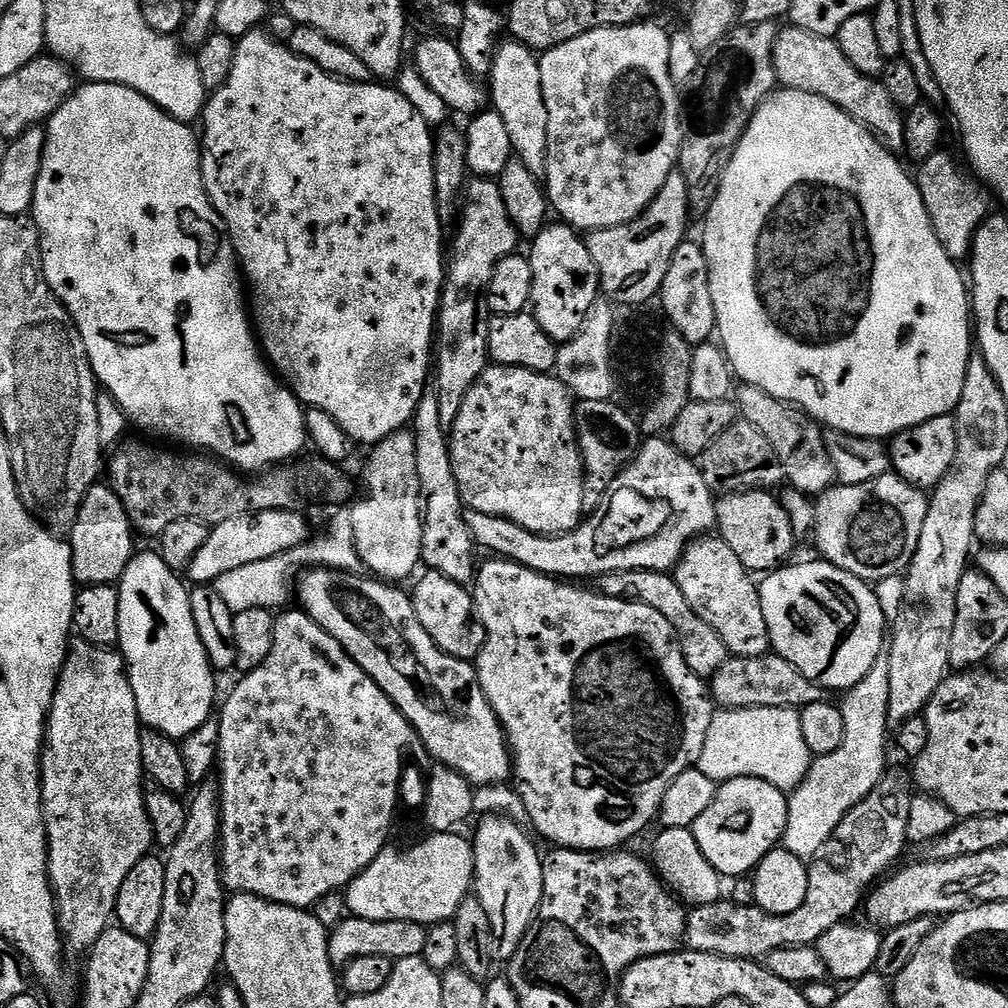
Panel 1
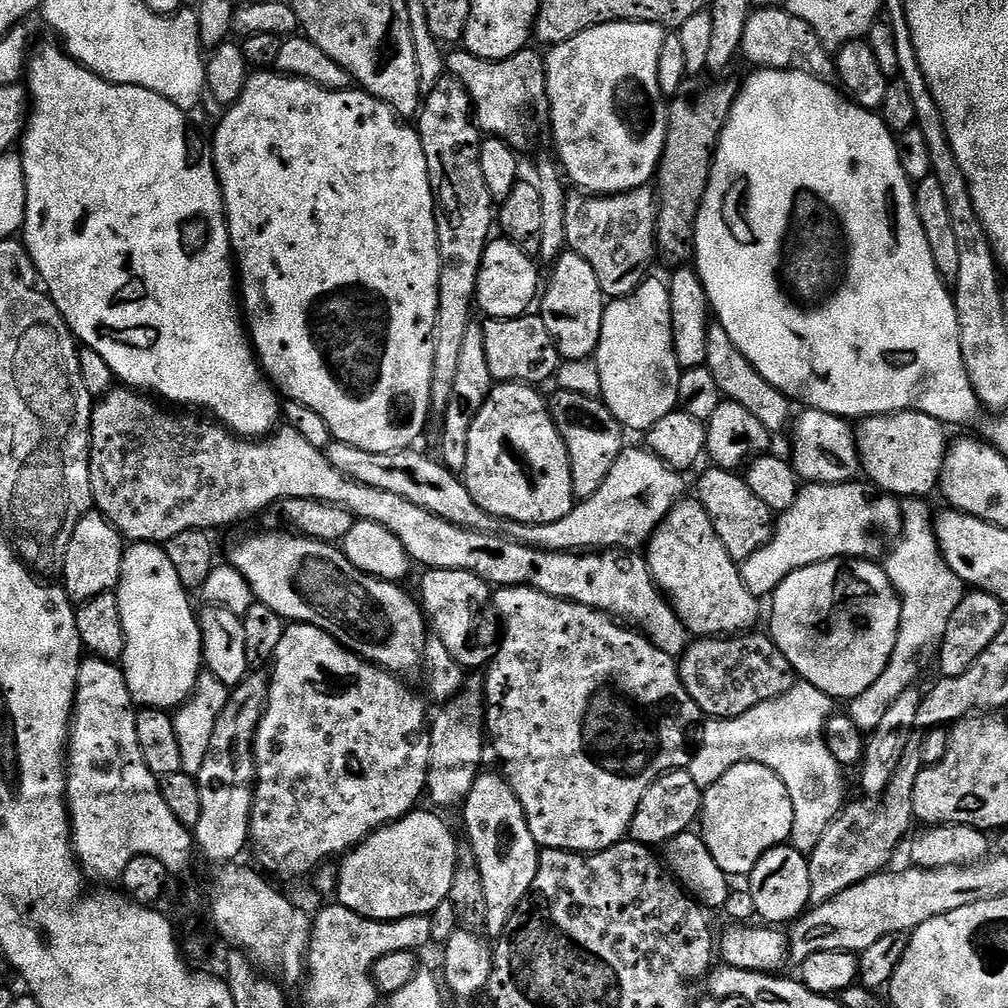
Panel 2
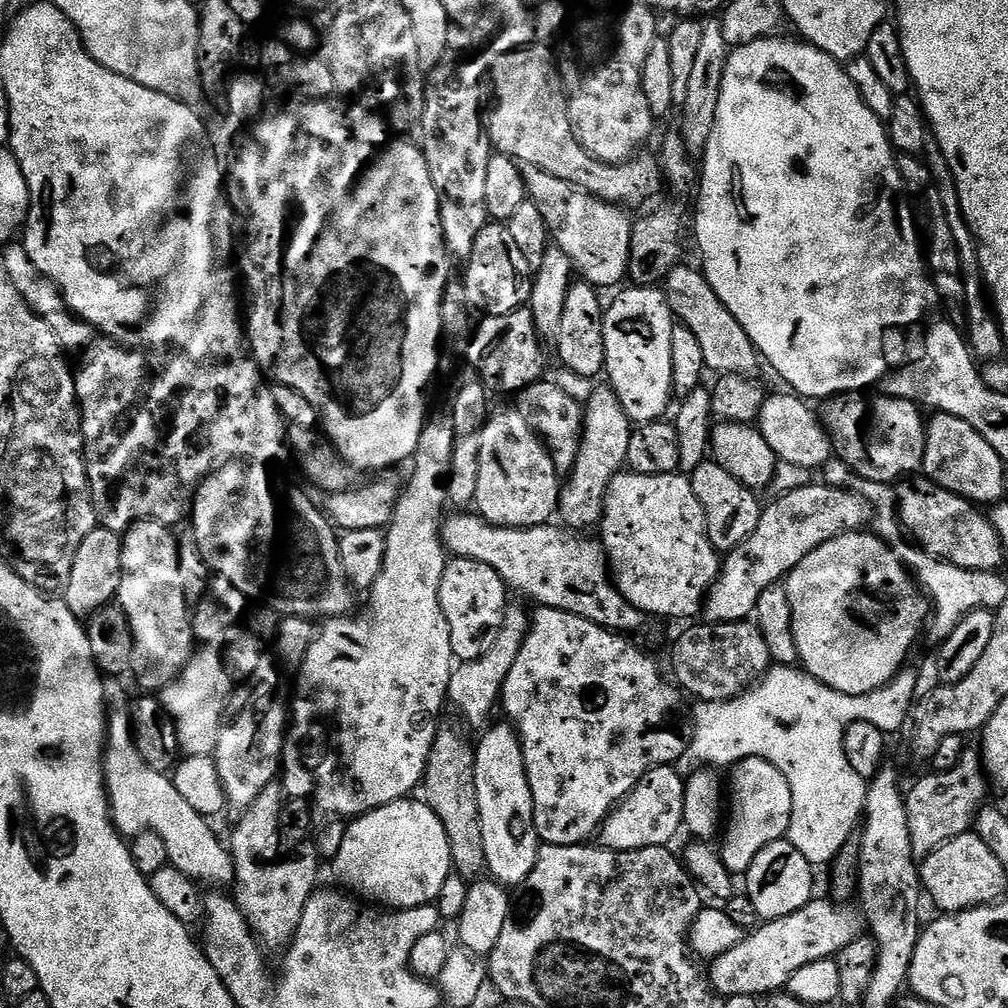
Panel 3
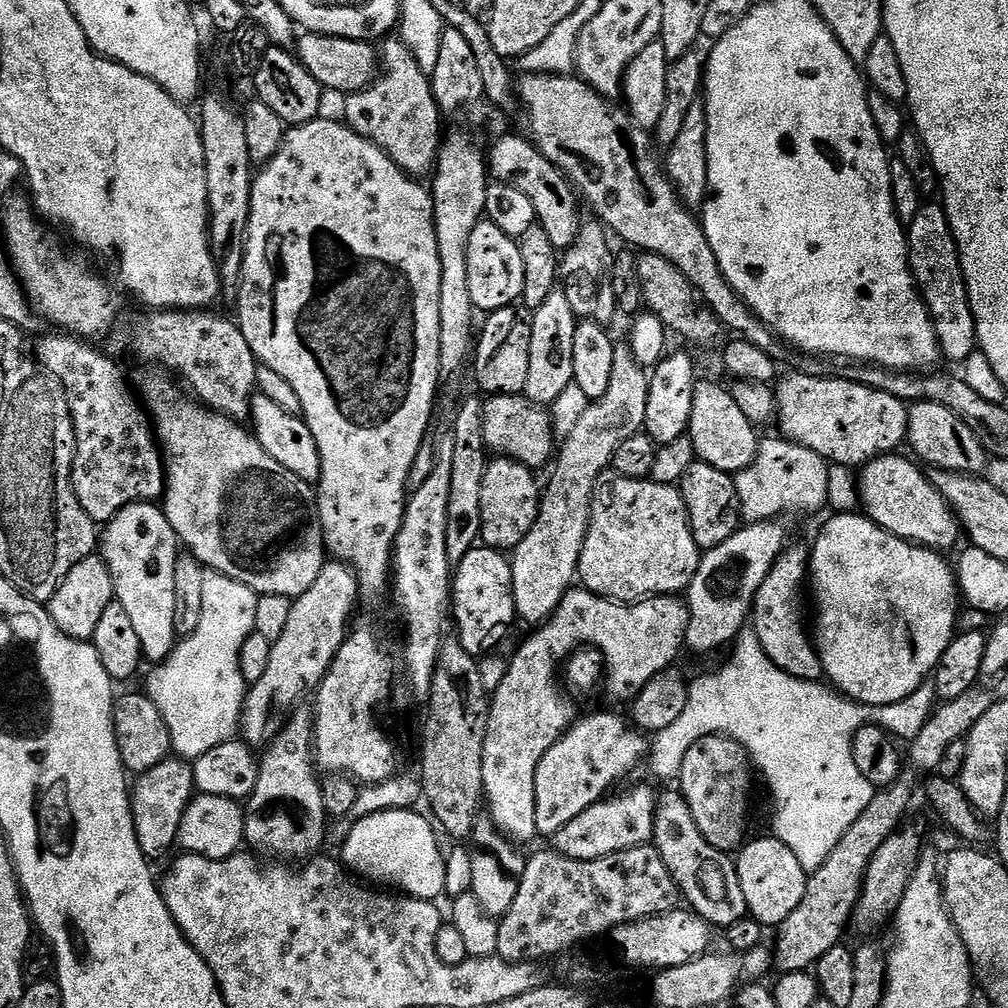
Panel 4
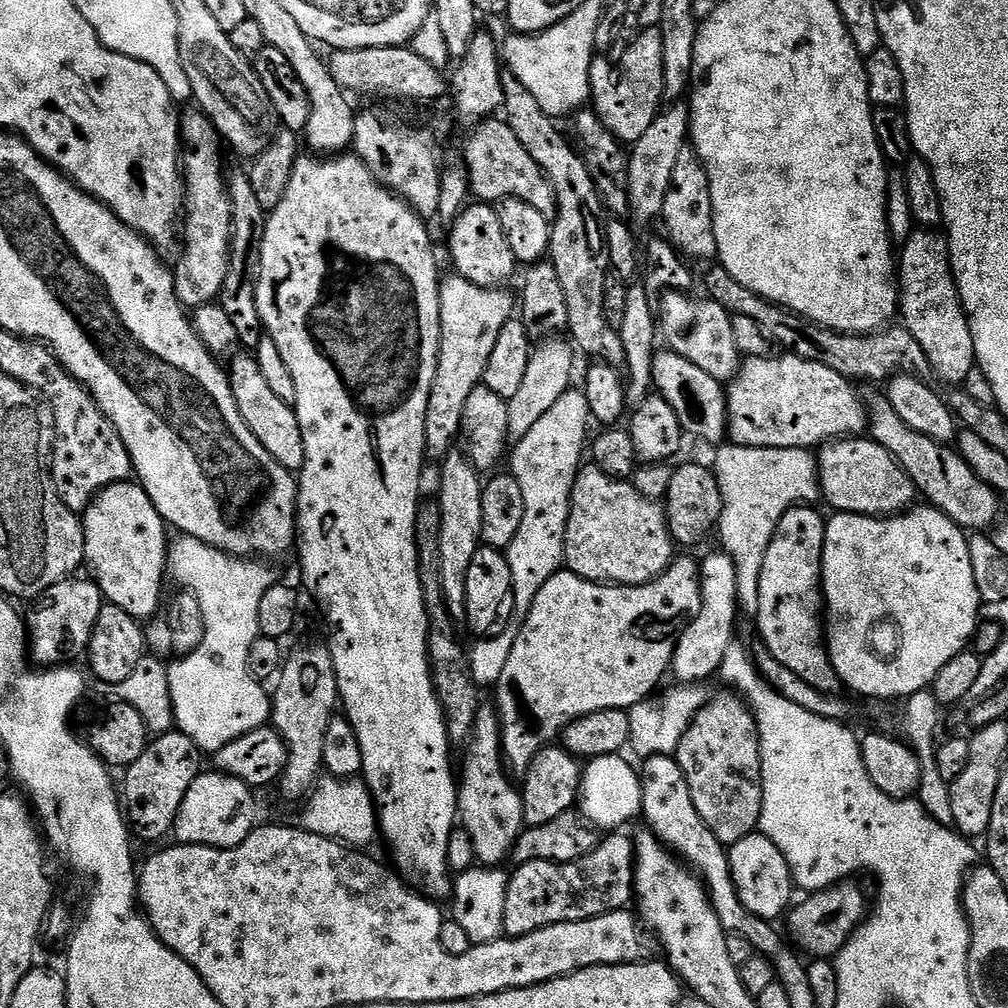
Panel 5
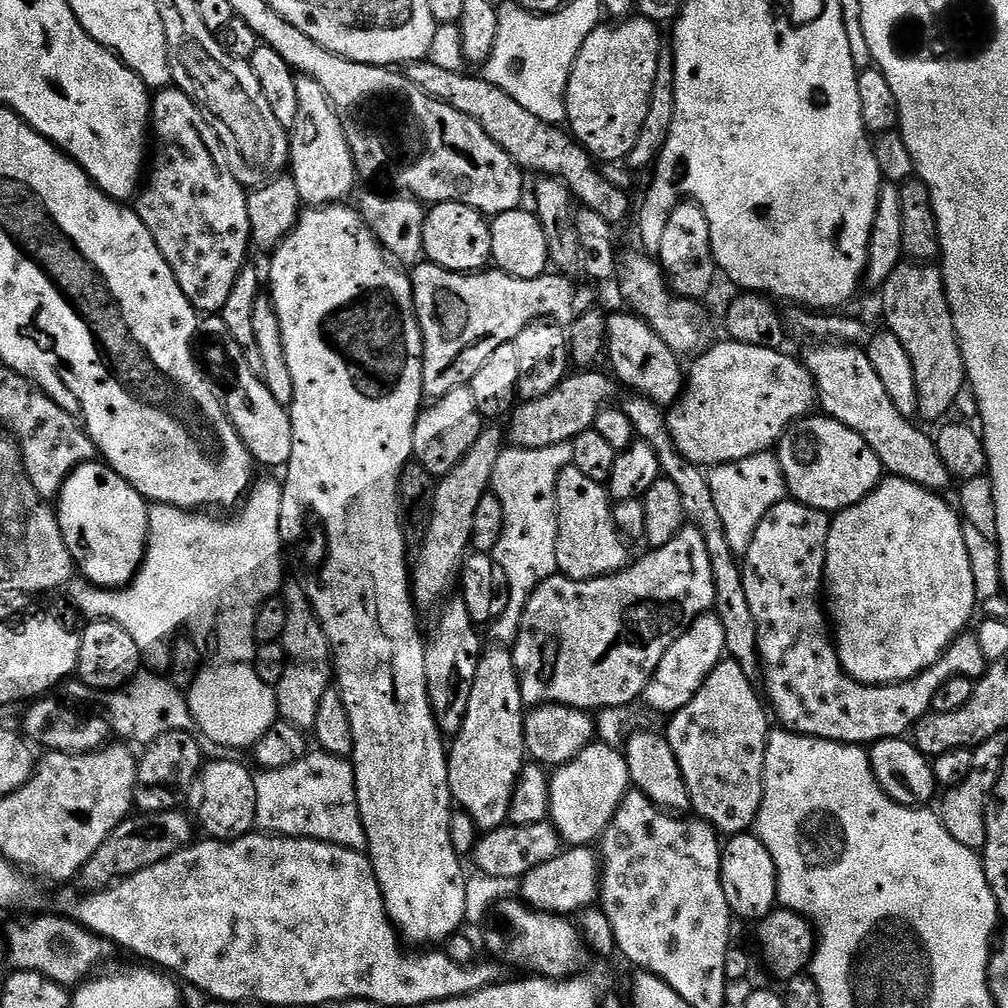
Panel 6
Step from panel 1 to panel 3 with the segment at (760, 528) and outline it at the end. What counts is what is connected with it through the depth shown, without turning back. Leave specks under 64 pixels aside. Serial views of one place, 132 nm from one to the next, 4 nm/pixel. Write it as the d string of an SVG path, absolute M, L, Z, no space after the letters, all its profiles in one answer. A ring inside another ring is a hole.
M705 460L691 472L690 479L694 486L694 495L698 502L702 502L708 537L717 552L727 554L734 551L742 542L746 542L746 538L750 538L750 534L754 534L754 530L758 530L762 511L762 503L756 497L759 495L716 464L715 460Z

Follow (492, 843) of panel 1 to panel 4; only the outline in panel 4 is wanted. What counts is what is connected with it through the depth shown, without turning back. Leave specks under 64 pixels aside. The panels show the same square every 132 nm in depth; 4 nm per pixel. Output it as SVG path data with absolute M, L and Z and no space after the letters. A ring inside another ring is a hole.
M573 586L568 589L568 593L564 595L562 600L558 602L558 608L554 610L552 617L545 624L539 625L520 645L516 648L516 653L512 656L512 661L508 664L508 669L504 672L504 677L500 680L496 692L491 693L490 703L488 706L488 721L486 722L486 746L482 746L482 782L484 783L484 798L486 801L486 812L493 822L496 823L496 829L503 835L508 837L509 841L515 842L517 845L524 844L527 840L537 839L536 823L534 822L534 778L538 770L538 762L542 762L542 758L546 754L546 750L550 750L550 746L554 746L554 742L558 742L564 737L564 733L576 723L578 719L578 711L567 700L565 689L562 687L561 672L562 665L567 661L568 657L581 646L596 648L604 655L604 676L606 684L608 680L608 692L616 700L626 700L632 702L639 692L646 686L648 682L659 671L673 667L677 663L676 659L680 656L680 651L685 651L686 630L688 629L688 605L679 595L675 596L650 596L647 600L637 600L635 602L613 602L607 600L604 596L596 596L593 592L588 591L583 586Z

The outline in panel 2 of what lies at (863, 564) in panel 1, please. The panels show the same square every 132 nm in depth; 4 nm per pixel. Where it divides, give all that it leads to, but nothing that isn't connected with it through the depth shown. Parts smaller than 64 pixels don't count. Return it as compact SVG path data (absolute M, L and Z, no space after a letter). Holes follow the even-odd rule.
M871 483L808 484L799 489L796 502L779 513L772 540L758 554L743 561L744 581L750 594L771 597L794 570L823 560L874 560L887 557L904 533L901 501Z

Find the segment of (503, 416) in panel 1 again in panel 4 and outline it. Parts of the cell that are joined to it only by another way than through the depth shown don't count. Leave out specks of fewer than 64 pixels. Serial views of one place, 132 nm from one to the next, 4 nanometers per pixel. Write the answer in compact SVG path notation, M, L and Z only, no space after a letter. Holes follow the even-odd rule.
M507 458L489 459L486 478L482 478L482 526L479 543L497 552L511 553L530 534L540 513L541 485L536 485L537 473Z

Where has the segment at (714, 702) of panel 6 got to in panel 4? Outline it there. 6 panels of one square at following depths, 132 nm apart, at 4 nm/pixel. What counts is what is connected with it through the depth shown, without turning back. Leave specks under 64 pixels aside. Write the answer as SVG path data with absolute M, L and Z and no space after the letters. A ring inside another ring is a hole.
M703 736L690 750L686 750L686 759L682 762L678 790L686 798L690 806L690 814L694 814L694 822L698 822L698 830L702 830L702 838L710 842L719 852L735 853L745 843L744 831L748 828L748 799L752 796L752 776L754 768L748 759L748 751L737 740L728 736Z

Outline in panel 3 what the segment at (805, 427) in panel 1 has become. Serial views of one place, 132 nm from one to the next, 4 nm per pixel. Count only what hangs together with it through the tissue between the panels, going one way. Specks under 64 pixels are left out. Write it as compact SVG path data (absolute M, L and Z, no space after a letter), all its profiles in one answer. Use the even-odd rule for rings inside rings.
M680 262L676 268L670 270L667 277L662 280L662 289L666 302L672 311L673 316L679 323L694 334L698 347L702 349L705 369L709 373L716 372L717 377L721 376L743 376L745 378L756 378L761 374L762 357L756 351L754 342L742 330L738 318L726 310L722 298L714 294L714 286L704 277L699 267L687 268L686 263Z

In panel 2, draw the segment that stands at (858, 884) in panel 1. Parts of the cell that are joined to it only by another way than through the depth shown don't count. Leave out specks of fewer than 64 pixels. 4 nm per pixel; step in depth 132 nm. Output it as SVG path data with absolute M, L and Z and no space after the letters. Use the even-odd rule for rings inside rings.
M892 794L879 799L877 808L867 808L864 804L849 803L824 831L816 849L808 856L812 900L823 902L832 900L838 894L858 886L871 876L879 876L889 867L896 847L913 831L914 817L911 799L895 800Z

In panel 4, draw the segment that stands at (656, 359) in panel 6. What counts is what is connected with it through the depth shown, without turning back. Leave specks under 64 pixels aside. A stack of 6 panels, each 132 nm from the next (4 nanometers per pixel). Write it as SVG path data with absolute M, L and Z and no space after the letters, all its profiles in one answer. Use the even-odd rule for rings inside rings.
M699 381L694 392L694 405L691 410L691 422L688 435L694 442L694 450L699 460L715 469L735 474L745 469L757 454L759 435L756 436L755 425L749 422L746 414L734 401L731 391L712 382Z

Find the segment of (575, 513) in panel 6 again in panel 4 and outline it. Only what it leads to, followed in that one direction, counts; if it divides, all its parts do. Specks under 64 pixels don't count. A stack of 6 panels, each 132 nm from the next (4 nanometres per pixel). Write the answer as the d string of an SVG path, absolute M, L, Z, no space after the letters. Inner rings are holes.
M611 470L602 473L596 483L594 496L592 498L592 509L590 510L590 526L582 546L582 554L578 562L578 580L588 591L596 596L604 596L613 602L635 602L647 600L650 596L675 596L687 593L694 574L698 574L698 566L702 550L694 542L694 534L690 530L690 518L686 514L686 502L682 502L682 494L679 487L674 484L659 484L653 480L635 480L634 478L622 478L617 472Z

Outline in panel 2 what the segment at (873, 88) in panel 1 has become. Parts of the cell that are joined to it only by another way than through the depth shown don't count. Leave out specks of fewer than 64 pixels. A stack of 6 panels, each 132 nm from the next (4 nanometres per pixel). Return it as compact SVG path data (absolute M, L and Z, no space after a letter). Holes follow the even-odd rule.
M787 7L758 8L748 15L746 34L742 34L740 56L761 68L795 68L797 72L808 72L811 76L828 78L834 72L834 60L824 43Z

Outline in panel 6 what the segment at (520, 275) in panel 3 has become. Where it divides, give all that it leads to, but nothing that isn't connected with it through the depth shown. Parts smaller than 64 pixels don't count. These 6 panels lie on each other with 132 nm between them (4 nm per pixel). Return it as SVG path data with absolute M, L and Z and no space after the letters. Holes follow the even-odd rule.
M450 202L433 205L424 217L422 246L427 263L437 264L451 272L478 272L489 267L492 259L489 217L466 206L465 203Z

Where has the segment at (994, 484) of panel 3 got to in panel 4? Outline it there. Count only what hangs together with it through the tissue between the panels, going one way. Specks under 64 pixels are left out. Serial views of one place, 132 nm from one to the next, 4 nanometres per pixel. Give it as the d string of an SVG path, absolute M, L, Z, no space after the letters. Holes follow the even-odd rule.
M917 400L908 410L908 439L907 447L912 447L911 455L921 465L942 472L963 472L965 476L974 476L987 469L989 453L974 438L974 430L962 422L946 406L938 406L938 402Z

